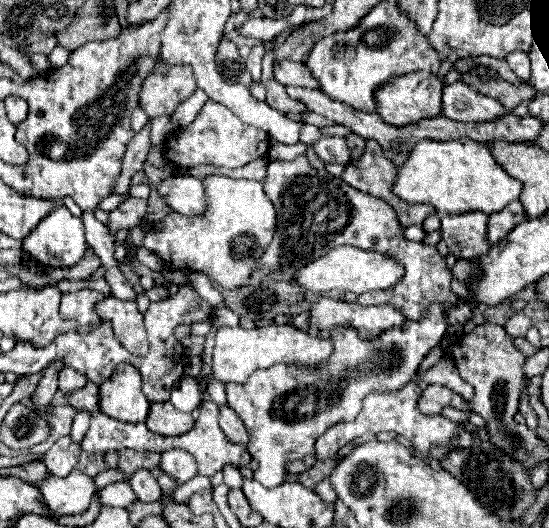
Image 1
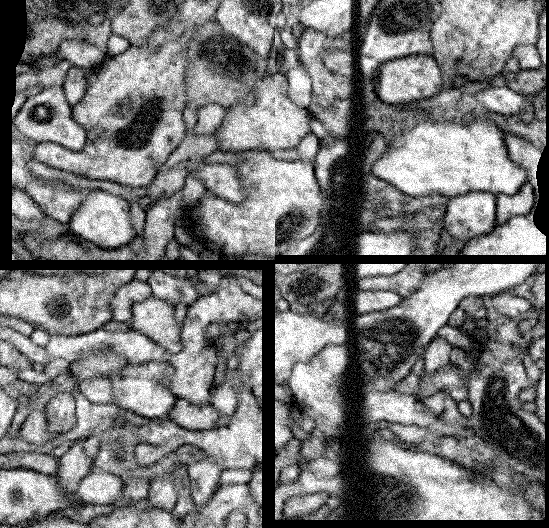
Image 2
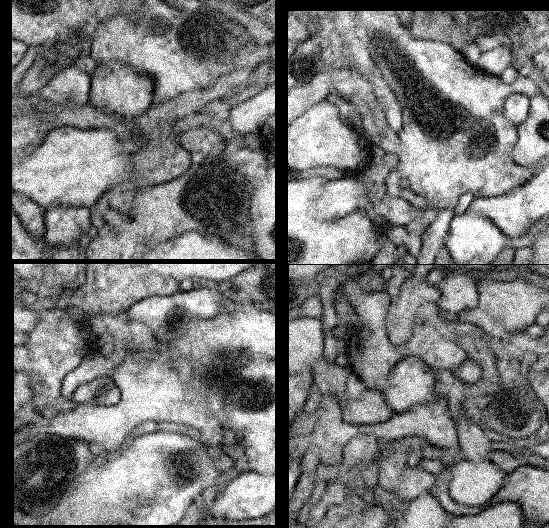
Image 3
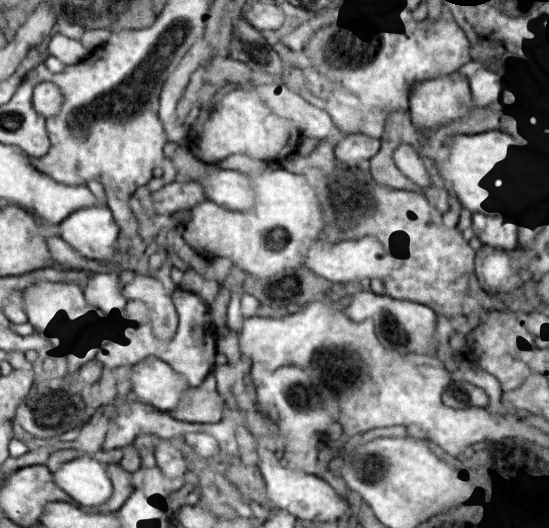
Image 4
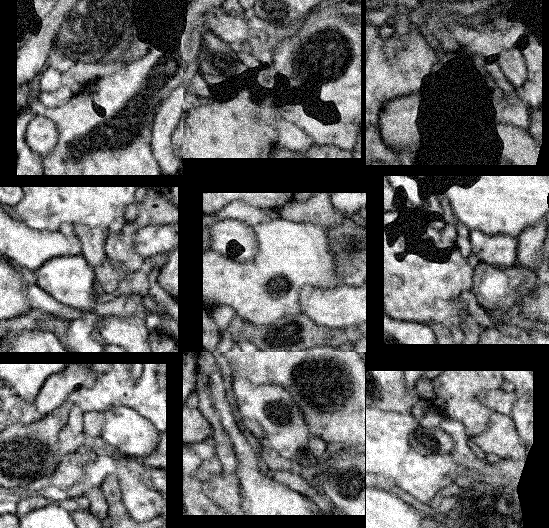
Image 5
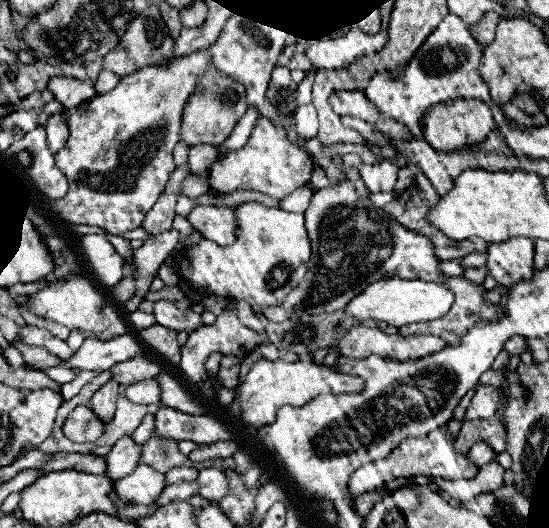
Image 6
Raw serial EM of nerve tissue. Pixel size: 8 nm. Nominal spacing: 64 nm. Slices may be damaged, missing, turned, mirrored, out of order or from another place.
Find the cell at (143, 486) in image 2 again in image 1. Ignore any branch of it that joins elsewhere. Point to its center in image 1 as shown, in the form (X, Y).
(108, 477)

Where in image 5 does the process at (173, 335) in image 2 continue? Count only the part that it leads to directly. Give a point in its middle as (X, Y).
(132, 333)

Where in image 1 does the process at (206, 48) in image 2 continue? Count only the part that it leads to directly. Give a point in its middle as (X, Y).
(169, 87)

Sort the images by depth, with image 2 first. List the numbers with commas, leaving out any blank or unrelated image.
2, 6, 1, 3, 4, 5

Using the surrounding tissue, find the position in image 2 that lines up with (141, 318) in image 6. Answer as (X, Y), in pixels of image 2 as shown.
(134, 289)

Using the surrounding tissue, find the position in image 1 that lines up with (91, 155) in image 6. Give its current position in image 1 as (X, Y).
(51, 127)

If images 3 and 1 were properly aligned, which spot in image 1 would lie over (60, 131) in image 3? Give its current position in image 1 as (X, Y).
(472, 142)

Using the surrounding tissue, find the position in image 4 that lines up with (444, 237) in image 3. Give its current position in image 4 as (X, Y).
(117, 226)

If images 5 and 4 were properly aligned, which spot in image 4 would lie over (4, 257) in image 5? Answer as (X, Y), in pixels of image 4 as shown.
(30, 209)

